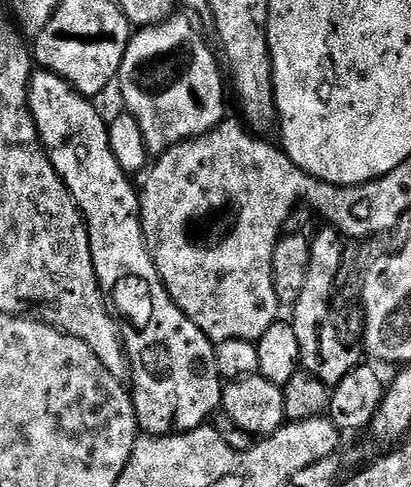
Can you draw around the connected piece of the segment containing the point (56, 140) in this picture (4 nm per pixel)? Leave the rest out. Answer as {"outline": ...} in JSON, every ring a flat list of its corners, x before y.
{"outline":[[37,69,33,71,30,79,29,90,29,108,33,114,33,120,37,125,37,130,42,139,44,147,48,150,50,160,55,167,55,170,59,173,62,180,65,182,67,188,71,192,77,206,84,216,86,224,89,230,89,240,91,244,92,260,94,262,94,268,96,270,97,278,99,280,100,288,108,296,111,309,115,312,117,319,123,326,123,339,125,353,128,355,130,361,130,384,132,387,132,395,135,404,135,410,137,414,137,420,139,429,149,436,162,436,166,434,178,431,184,433,192,429,196,429,199,426,205,425,218,411,222,403,222,391,224,387,224,379,219,372,219,366,217,362,217,354,215,343,212,342,198,326,196,326,193,319,187,316,179,306,177,306,174,300,171,298,169,292,165,288,163,279,159,276,157,267,150,253,150,249,143,232,143,224,141,224,141,206,140,206,140,194,132,186,131,177,121,168,118,164,116,156,111,148,108,122,102,118,95,104,91,99,84,97,69,84,69,82,62,79,62,77,43,69]]}

